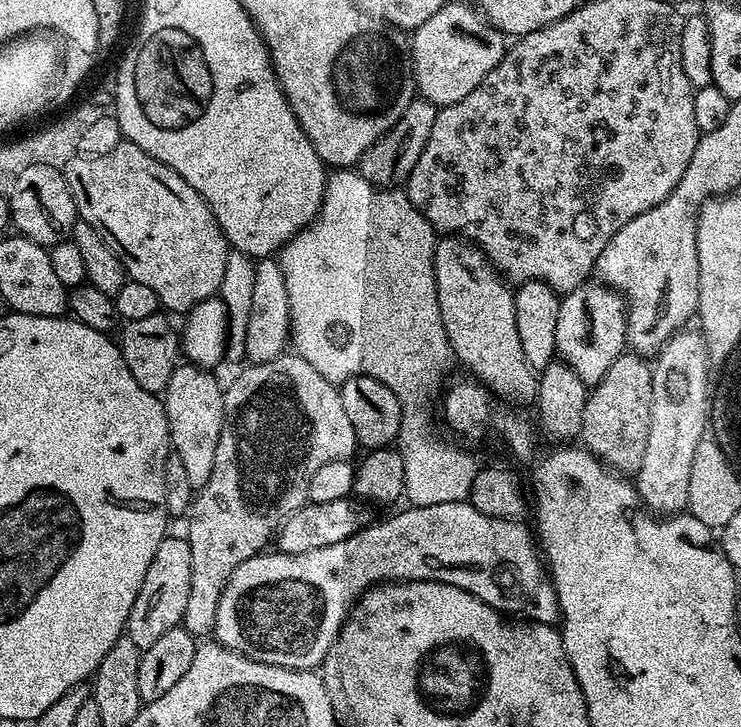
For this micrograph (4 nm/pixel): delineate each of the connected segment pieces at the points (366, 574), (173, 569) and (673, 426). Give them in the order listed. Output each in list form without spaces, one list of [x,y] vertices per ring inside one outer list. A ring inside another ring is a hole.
[[[467,500],[405,509],[377,524],[369,523],[350,538],[334,542],[334,546],[306,550],[306,554],[268,550],[254,558],[246,558],[246,562],[230,574],[224,593],[220,595],[215,643],[258,662],[283,668],[319,669],[360,597],[375,585],[402,580],[429,580],[458,586],[501,614],[515,614],[538,624],[555,625],[559,621],[560,607],[552,578],[529,525],[527,528],[520,524],[524,522],[519,519],[503,520],[482,514],[482,510],[474,510]]]
[[[169,534],[158,546],[150,567],[146,570],[146,578],[142,578],[142,590],[138,590],[138,598],[134,598],[134,606],[130,606],[126,635],[141,650],[154,646],[166,630],[181,627],[186,614],[186,601],[190,599],[190,546],[183,535]]]
[[[688,331],[675,332],[656,353],[652,364],[650,434],[646,437],[646,454],[642,454],[642,466],[634,473],[634,483],[641,505],[653,514],[680,514],[687,509],[690,498],[690,465],[694,460],[694,450],[698,450],[698,442],[705,439],[704,427],[709,427],[710,424],[708,351],[699,331]]]

